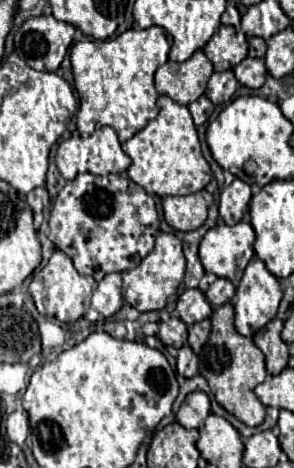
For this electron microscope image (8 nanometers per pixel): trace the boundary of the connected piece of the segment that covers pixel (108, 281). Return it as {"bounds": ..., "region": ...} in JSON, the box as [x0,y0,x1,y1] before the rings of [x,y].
{"bounds":[86,273,122,323],"region":[[[120,273],[106,275],[92,293],[90,309],[86,311],[86,319],[96,323],[112,317],[122,307],[122,277]]]}

